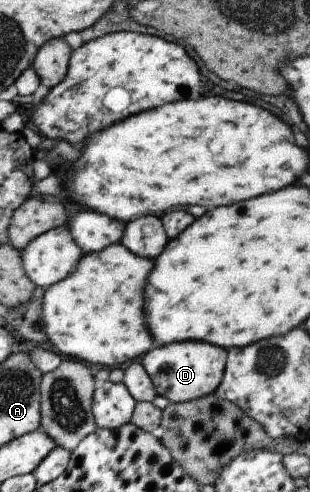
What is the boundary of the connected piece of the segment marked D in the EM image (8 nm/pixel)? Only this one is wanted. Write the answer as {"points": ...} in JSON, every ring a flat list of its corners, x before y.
{"points":[[184,340,175,344,160,344,144,352,141,358,142,369,150,376,157,395,164,396,170,403,182,403,213,393,221,382,226,361,226,350,205,341]]}

